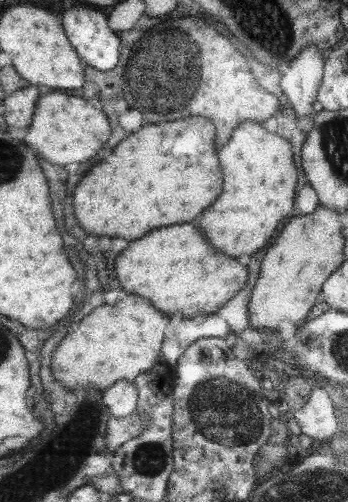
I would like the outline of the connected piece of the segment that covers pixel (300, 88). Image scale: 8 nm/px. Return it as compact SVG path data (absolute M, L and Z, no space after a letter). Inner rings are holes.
M305 47L297 57L284 66L278 81L280 90L287 98L297 120L308 117L313 112L311 103L316 100L317 88L324 73L324 57L314 47Z

